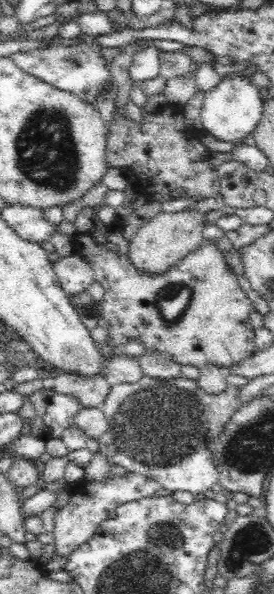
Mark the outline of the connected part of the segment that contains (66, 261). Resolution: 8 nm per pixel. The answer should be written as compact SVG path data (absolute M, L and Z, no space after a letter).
M76 253L61 257L52 263L52 267L67 298L87 292L87 288L95 282L91 265Z

